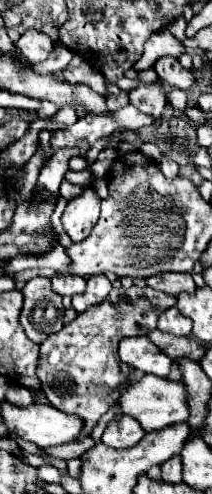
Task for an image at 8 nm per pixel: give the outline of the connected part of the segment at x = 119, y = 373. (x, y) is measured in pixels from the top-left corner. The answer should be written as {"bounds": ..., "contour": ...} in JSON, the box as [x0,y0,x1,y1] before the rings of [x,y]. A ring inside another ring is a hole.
{"bounds":[37,285,177,439],"contour":[[[133,285],[129,289],[113,289],[101,305],[93,305],[93,309],[79,313],[71,323],[63,325],[61,331],[51,333],[41,343],[37,377],[55,409],[77,415],[85,421],[79,439],[91,433],[99,417],[117,401],[121,389],[129,383],[131,373],[135,371],[129,369],[129,365],[121,365],[117,357],[117,345],[121,339],[147,335],[157,327],[159,315],[175,303],[177,299],[173,295],[149,287]]]}

